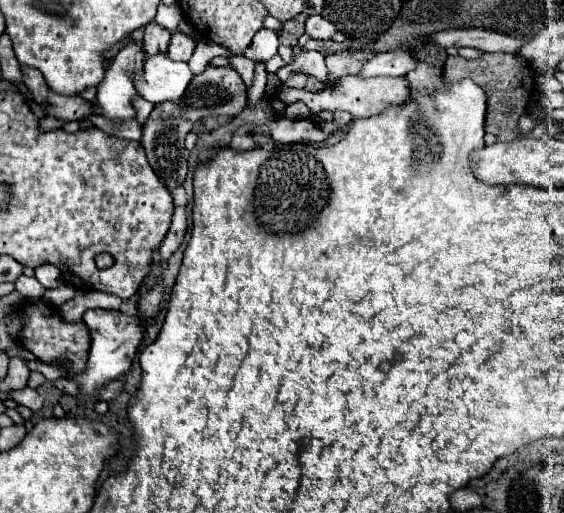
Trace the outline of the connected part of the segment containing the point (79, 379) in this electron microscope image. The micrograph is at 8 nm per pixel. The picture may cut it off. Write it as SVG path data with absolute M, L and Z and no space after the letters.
M88 309L82 315L82 321L86 323L90 335L92 335L92 347L90 347L90 359L88 359L88 369L84 373L78 375L68 375L62 368L42 363L41 361L26 361L30 371L38 371L42 373L46 379L55 381L60 377L70 377L80 385L80 401L96 401L96 387L110 383L118 377L122 377L130 365L132 359L138 351L138 345L144 337L144 329L142 323L138 323L136 315L124 315L122 311L106 311L106 309Z

